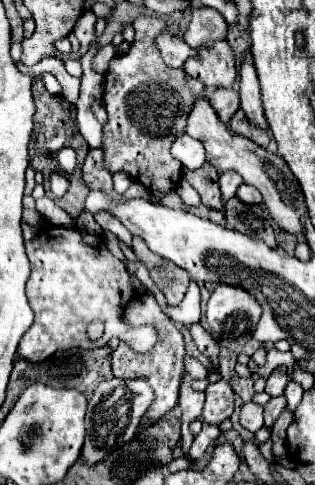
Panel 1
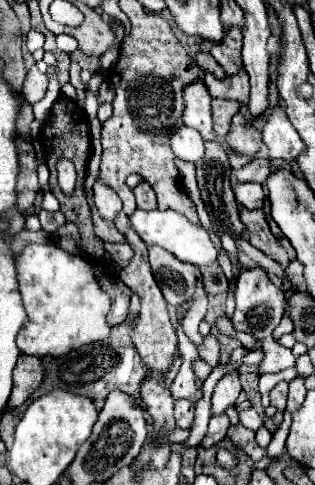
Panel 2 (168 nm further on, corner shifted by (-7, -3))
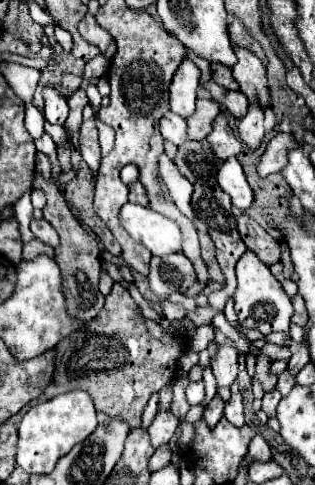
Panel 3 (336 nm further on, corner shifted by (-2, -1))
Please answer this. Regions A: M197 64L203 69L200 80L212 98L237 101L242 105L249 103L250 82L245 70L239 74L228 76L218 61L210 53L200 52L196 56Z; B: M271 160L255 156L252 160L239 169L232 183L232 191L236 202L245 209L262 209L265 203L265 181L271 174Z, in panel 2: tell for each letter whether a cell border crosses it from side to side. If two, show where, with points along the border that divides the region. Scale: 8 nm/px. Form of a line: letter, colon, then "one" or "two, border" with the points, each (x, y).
A: two, border (203, 72), (208, 71), (216, 78), (221, 79), (229, 76)
B: two, border (234, 182), (252, 181), (263, 185)

